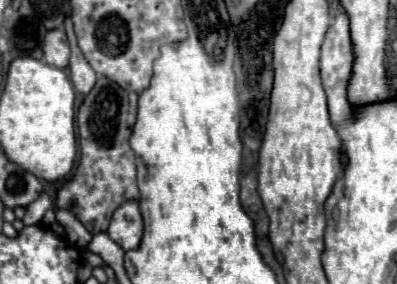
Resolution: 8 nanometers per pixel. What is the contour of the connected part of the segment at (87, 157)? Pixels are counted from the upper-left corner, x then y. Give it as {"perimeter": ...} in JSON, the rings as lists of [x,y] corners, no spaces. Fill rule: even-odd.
{"perimeter":[[[100,76],[92,92],[84,96],[84,102],[78,110],[82,158],[74,178],[58,192],[56,206],[74,212],[74,216],[86,226],[90,234],[108,230],[110,218],[118,204],[126,200],[138,200],[136,156],[128,144],[136,120],[136,102],[136,92],[128,92],[116,82]]]}

